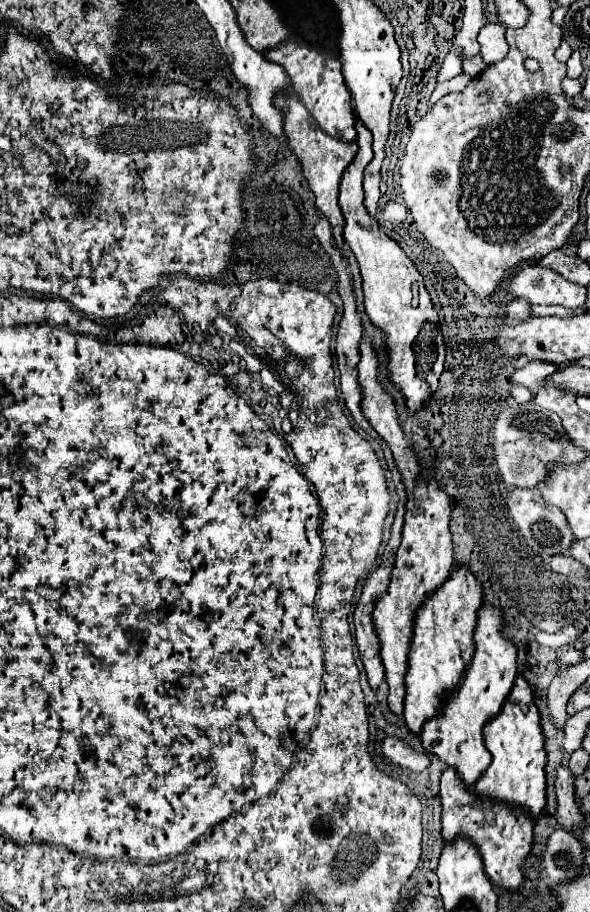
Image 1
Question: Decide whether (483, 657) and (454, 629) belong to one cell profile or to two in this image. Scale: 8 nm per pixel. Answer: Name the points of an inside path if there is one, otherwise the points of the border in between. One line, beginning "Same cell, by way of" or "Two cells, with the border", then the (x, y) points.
Two cells, with the border (457, 687), (463, 678), (463, 671), (471, 662), (475, 652), (473, 633), (477, 622), (476, 614), (479, 612), (479, 607), (484, 603)

